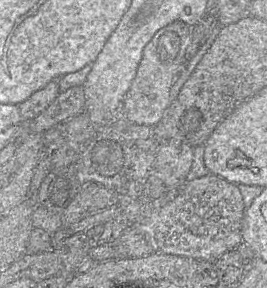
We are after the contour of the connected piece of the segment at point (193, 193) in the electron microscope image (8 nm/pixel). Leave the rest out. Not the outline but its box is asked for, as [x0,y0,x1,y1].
[142,173,245,261]

